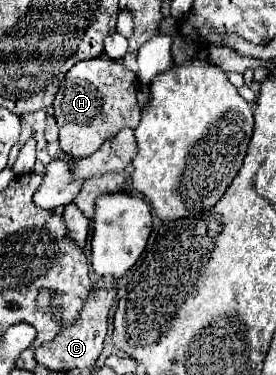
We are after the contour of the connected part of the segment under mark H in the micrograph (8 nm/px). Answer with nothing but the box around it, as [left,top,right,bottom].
[53,56,141,158]

